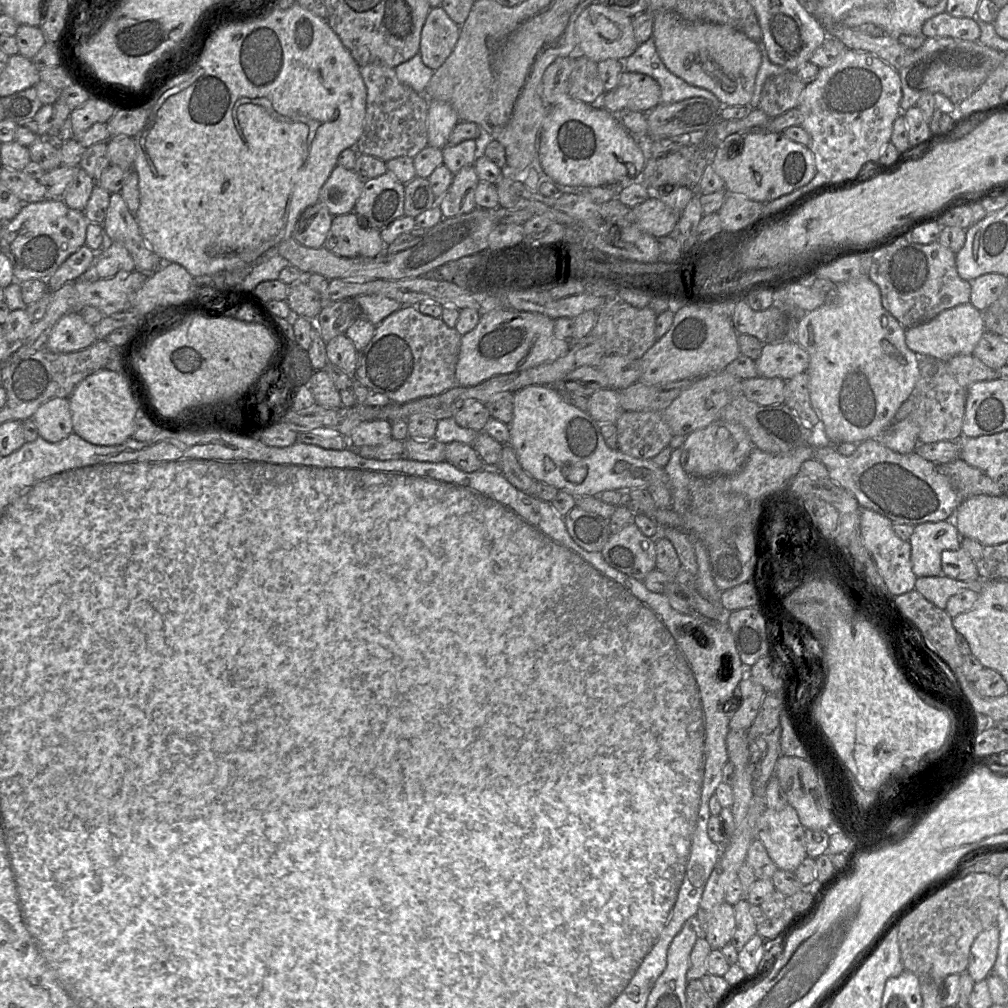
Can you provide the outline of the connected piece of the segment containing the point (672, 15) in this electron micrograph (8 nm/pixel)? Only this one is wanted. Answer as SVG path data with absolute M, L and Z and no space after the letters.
M655 12L652 38L665 67L690 85L713 93L723 106L747 106L762 61L762 47L745 34L711 22L693 22L675 12Z

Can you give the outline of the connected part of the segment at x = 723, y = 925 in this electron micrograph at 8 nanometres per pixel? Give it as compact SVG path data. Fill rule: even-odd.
M724 901L716 909L712 918L707 922L704 933L701 934L712 949L721 949L731 941L736 926L733 906Z

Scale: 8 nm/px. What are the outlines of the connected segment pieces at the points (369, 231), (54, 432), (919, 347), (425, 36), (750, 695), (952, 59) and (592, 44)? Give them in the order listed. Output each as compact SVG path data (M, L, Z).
M352 211L333 217L323 247L341 257L374 258L384 253L385 245L380 230L363 226L360 218Z
M52 398L39 406L32 419L39 435L50 443L57 443L73 433L68 398Z
M966 303L941 312L929 322L906 329L905 343L919 357L947 361L958 355L972 355L985 331L982 312Z
M434 7L423 25L419 54L425 66L437 70L449 57L459 38L460 26L441 7Z
M745 676L737 691L735 698L735 713L729 722L729 730L748 730L752 725L763 698L765 689L751 676Z
M950 37L926 38L919 48L910 56L910 64L898 70L902 98L900 101L900 114L910 107L916 106L919 98L926 93L941 93L954 104L960 104L970 97L997 69L1006 53L999 52L981 44L978 40L967 41Z
M595 2L587 6L575 21L577 54L599 63L608 59L624 60L639 46L632 26L632 17L623 12L615 12L605 5Z

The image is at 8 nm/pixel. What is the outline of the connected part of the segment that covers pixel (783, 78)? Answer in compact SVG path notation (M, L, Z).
M795 72L770 76L764 83L758 108L770 118L797 107L805 84Z

